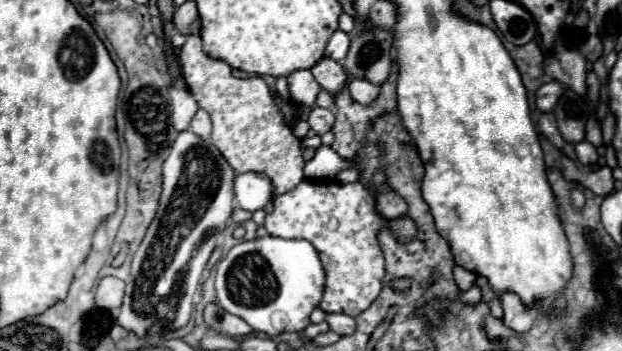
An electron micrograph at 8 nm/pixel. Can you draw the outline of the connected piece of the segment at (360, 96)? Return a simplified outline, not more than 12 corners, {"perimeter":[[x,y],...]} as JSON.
{"perimeter":[[351,79],[349,93],[357,103],[371,105],[379,87]]}

